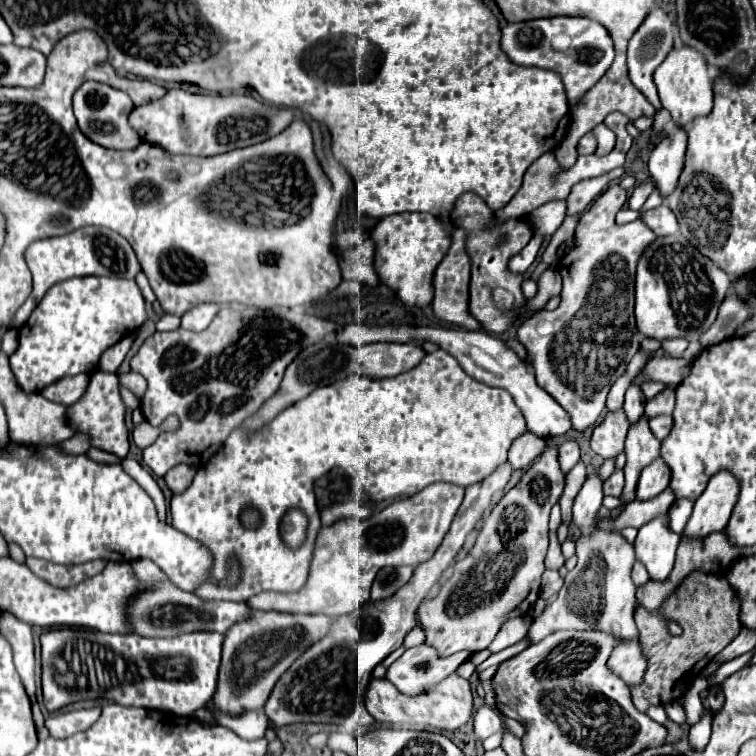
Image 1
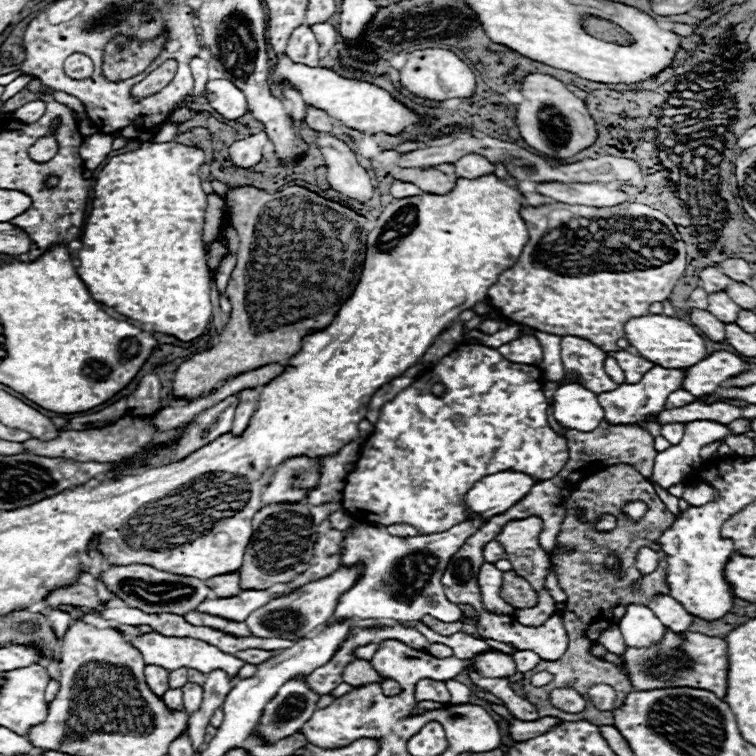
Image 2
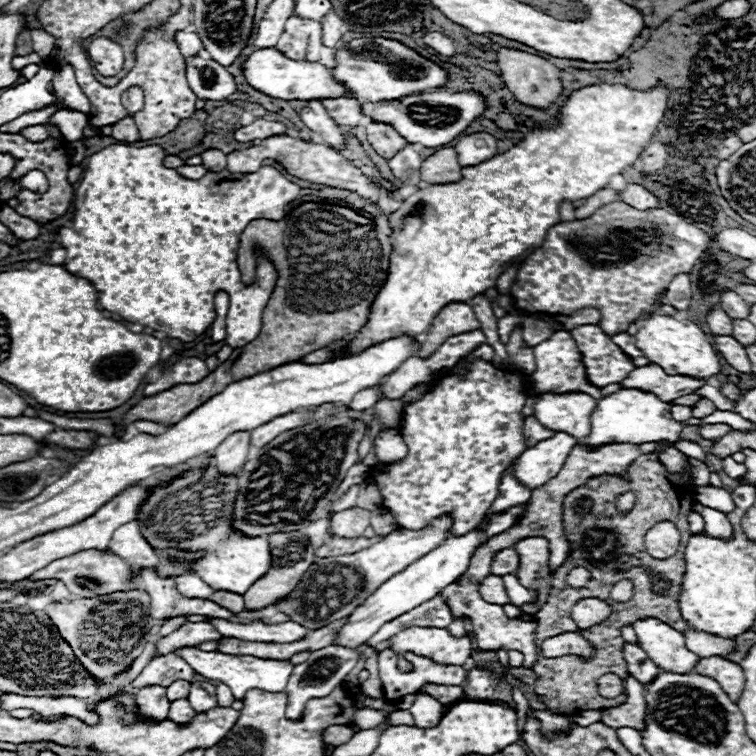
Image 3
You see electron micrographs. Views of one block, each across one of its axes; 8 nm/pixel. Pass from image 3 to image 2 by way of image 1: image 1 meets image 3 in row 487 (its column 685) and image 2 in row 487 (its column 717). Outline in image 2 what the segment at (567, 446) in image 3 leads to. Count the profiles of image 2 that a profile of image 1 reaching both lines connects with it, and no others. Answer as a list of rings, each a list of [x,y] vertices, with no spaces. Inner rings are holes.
[[[498,472],[496,476],[486,476],[466,494],[466,502],[472,508],[472,518],[476,514],[492,518],[506,512],[538,482],[540,480],[532,480],[532,476],[524,476],[524,472]]]

